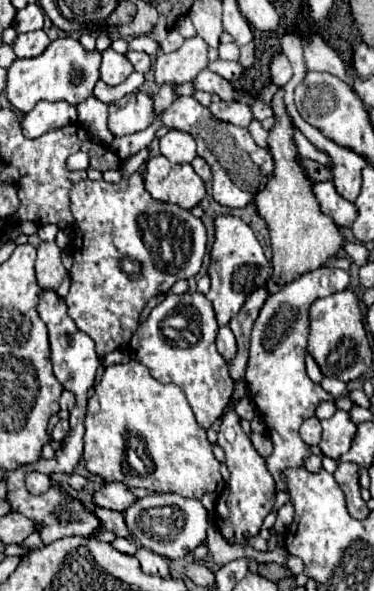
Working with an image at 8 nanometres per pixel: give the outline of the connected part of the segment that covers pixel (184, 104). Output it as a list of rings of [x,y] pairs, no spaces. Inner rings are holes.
[[[177,97],[173,101],[173,105],[161,115],[161,119],[157,119],[153,123],[151,129],[115,137],[111,143],[111,149],[121,159],[135,155],[155,137],[155,129],[159,129],[161,125],[165,125],[169,129],[181,129],[181,131],[187,131],[193,135],[193,139],[197,141],[197,155],[203,157],[213,171],[213,197],[217,203],[227,205],[227,207],[245,207],[251,199],[255,199],[257,191],[265,187],[265,181],[267,181],[269,173],[273,171],[273,159],[271,159],[269,151],[257,147],[247,129],[235,127],[231,123],[225,123],[225,121],[213,117],[211,111],[207,107],[203,107],[201,103],[197,103],[193,97]],[[263,157],[265,157],[265,173],[263,173]]]

